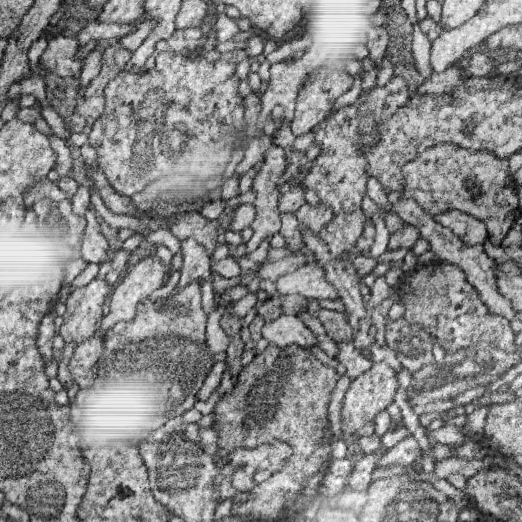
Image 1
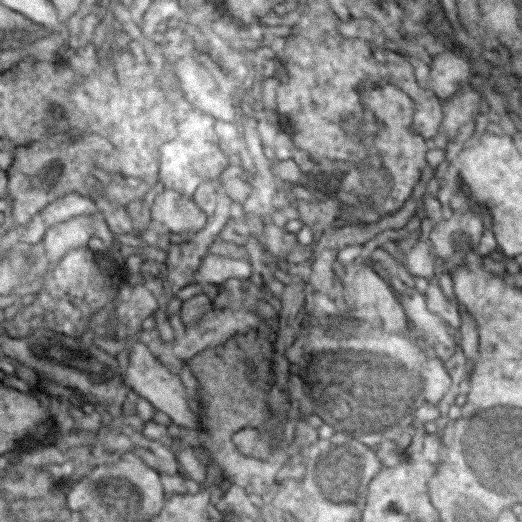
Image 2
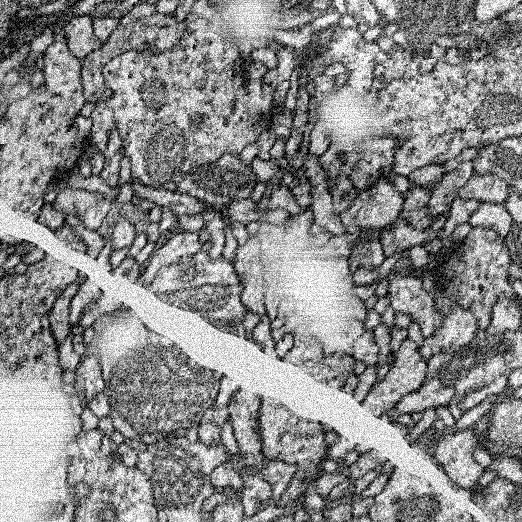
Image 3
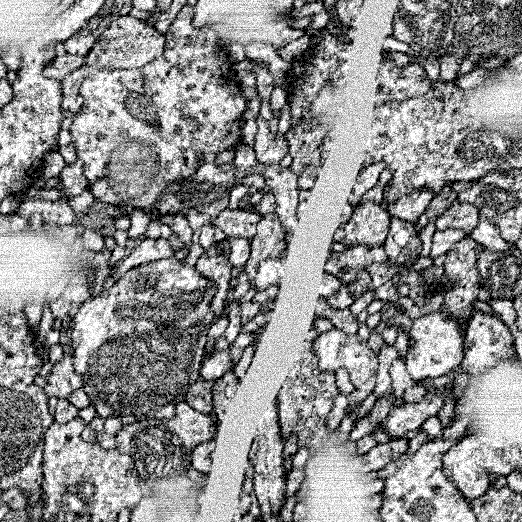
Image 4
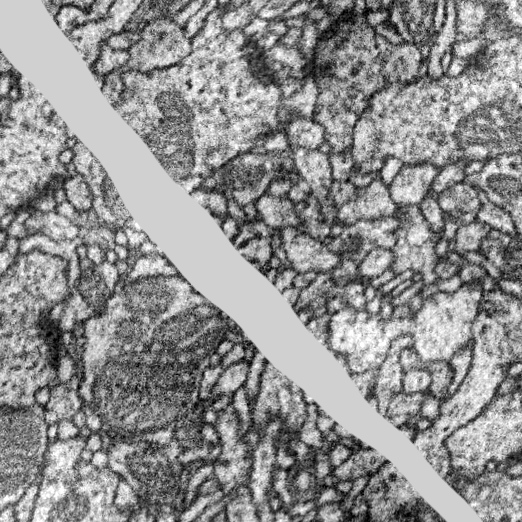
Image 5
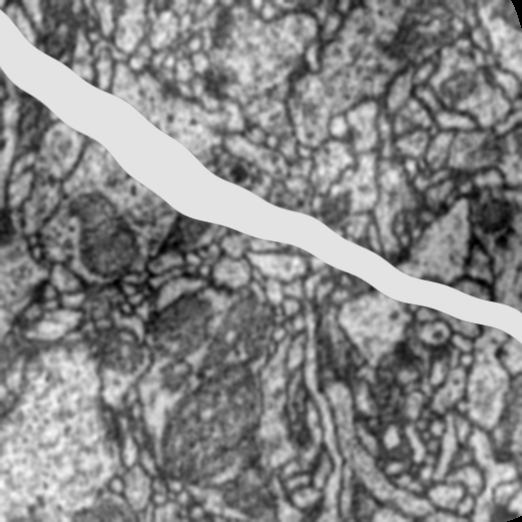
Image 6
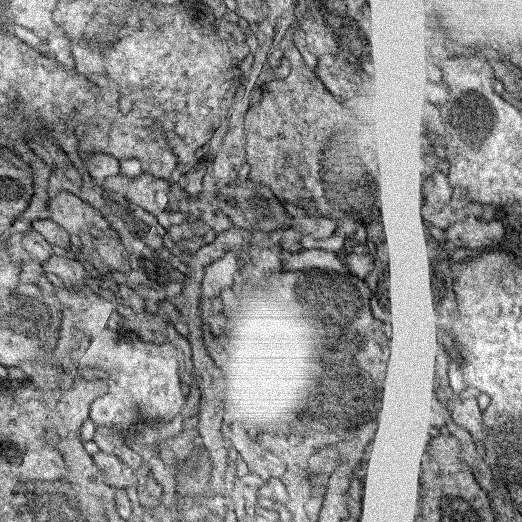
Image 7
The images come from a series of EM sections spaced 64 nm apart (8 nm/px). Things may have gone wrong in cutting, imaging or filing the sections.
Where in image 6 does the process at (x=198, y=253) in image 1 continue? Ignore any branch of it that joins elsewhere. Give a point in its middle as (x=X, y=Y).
(x=169, y=259)

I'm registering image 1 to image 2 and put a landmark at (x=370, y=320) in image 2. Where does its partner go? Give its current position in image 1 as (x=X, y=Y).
(x=147, y=306)

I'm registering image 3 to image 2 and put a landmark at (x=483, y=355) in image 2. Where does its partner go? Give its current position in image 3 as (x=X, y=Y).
(x=46, y=341)

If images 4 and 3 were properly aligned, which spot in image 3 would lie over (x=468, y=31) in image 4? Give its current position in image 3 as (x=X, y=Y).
(x=441, y=9)

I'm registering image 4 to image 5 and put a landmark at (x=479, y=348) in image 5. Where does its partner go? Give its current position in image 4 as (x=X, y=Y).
(x=468, y=364)

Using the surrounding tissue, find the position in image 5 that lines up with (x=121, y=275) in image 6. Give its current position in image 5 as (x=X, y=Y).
(x=123, y=220)

